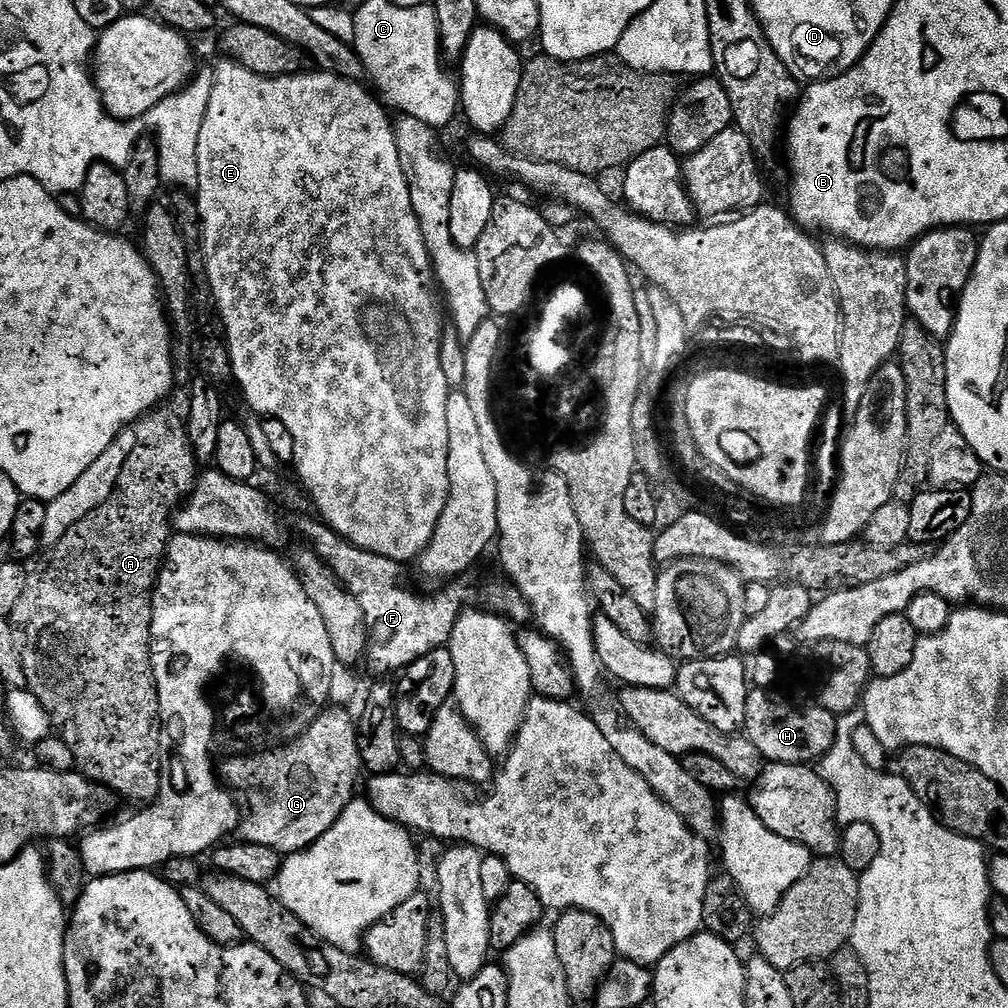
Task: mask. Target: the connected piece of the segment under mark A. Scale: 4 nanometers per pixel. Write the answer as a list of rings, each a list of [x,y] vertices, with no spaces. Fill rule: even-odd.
[[[160,406],[155,410],[143,415],[134,425],[136,429],[136,445],[134,450],[130,450],[130,458],[126,458],[126,466],[122,470],[122,474],[118,478],[118,486],[114,490],[114,494],[106,502],[102,502],[102,506],[98,506],[98,510],[94,510],[90,514],[86,514],[86,518],[82,518],[74,526],[70,526],[70,530],[66,530],[66,534],[60,539],[57,544],[51,545],[48,557],[35,568],[28,573],[28,581],[26,582],[26,591],[22,593],[22,599],[18,601],[18,606],[14,606],[10,617],[10,623],[12,625],[12,633],[14,634],[14,644],[18,649],[18,654],[22,658],[22,666],[24,667],[24,673],[26,674],[26,682],[28,683],[27,689],[37,696],[38,702],[45,708],[46,714],[51,720],[51,727],[64,739],[66,746],[70,746],[70,750],[74,750],[74,758],[76,759],[76,768],[83,772],[85,776],[90,780],[95,780],[96,783],[104,785],[105,788],[109,788],[112,793],[117,797],[125,796],[128,800],[144,800],[143,802],[152,802],[161,795],[160,792],[160,764],[156,759],[160,756],[160,732],[162,736],[162,713],[160,710],[160,703],[158,702],[158,690],[156,689],[156,679],[152,673],[152,655],[149,652],[152,646],[152,605],[150,603],[150,597],[154,591],[154,585],[159,577],[161,567],[166,559],[166,553],[168,550],[168,542],[174,535],[174,529],[172,526],[172,518],[174,513],[183,505],[184,501],[188,499],[192,487],[198,479],[198,461],[194,450],[190,446],[188,441],[188,426],[183,415],[180,416],[176,412],[171,412],[168,406]]]

